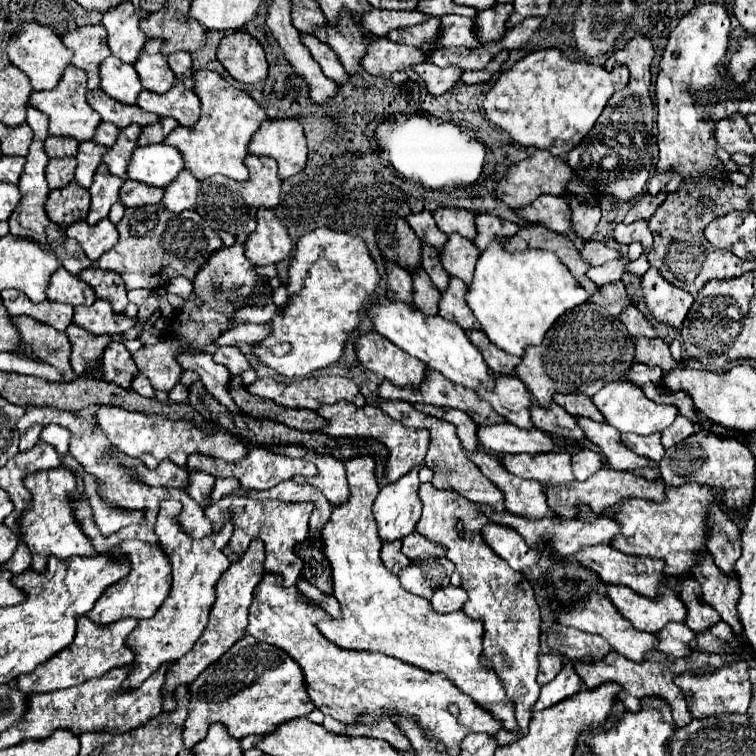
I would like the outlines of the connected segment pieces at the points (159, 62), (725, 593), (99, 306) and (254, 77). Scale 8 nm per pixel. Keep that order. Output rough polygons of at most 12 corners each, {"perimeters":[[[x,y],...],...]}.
{"perimeters":[[[147,39],[133,67],[147,91],[165,93],[175,75],[159,39]],[[709,557],[689,573],[701,583],[703,599],[741,637],[739,585]],[[109,301],[75,309],[73,323],[95,333],[117,335],[135,319],[113,313]],[[245,31],[227,33],[217,59],[235,81],[267,77],[265,51]]]}

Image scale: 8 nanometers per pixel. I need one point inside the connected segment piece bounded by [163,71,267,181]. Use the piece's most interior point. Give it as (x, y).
(217, 143)

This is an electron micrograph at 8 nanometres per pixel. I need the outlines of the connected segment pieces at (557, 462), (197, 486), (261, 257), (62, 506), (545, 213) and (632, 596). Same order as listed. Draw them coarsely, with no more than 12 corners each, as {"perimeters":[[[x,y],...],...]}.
{"perimeters":[[[501,455],[503,467],[541,485],[573,481],[571,455]],[[189,473],[185,489],[197,503],[205,505],[215,483],[213,475]],[[271,209],[243,247],[253,265],[291,253],[291,239]],[[69,469],[25,479],[31,509],[19,521],[45,573],[49,557],[97,555],[73,517]],[[537,197],[515,209],[529,223],[571,231],[571,209],[561,197]],[[609,585],[607,597],[637,631],[657,633],[685,621],[671,589],[649,601],[629,587]]]}

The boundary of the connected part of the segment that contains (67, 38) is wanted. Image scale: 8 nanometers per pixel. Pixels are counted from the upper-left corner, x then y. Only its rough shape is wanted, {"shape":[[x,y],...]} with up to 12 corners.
{"shape":[[103,25],[61,37],[71,65],[87,73],[89,91],[101,83],[99,65],[111,55]]}

